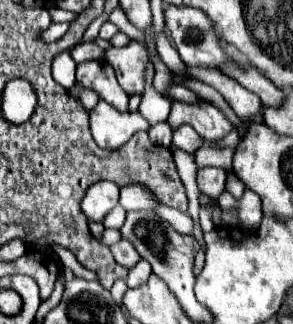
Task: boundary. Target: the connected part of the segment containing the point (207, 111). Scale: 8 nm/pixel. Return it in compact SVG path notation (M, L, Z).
M174 101L168 121L170 121L172 129L176 129L182 123L188 123L196 129L196 133L200 137L204 137L208 141L220 141L234 129L230 125L230 121L224 117L224 113L206 101L202 101L198 105Z

